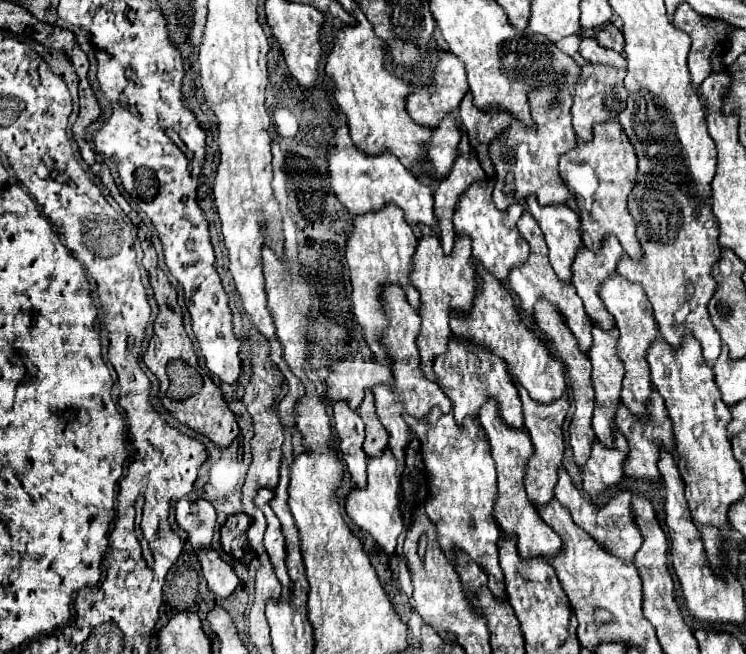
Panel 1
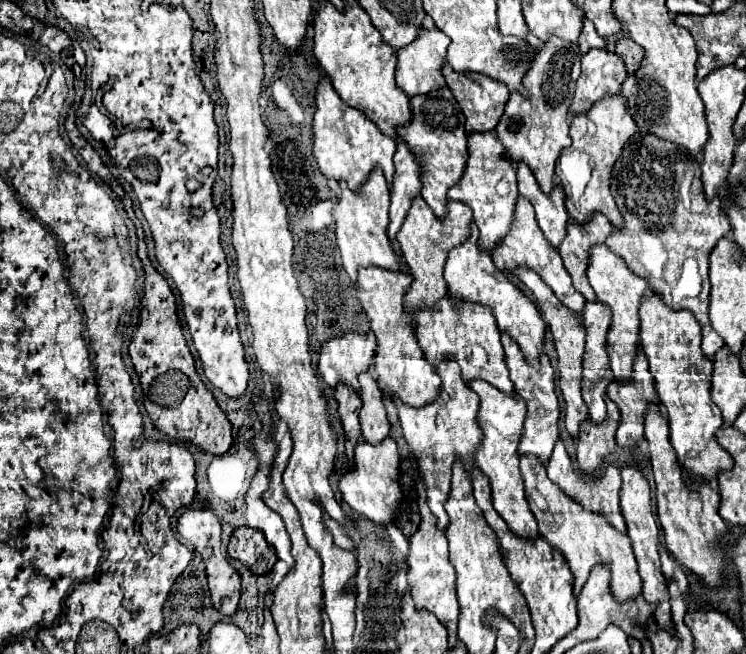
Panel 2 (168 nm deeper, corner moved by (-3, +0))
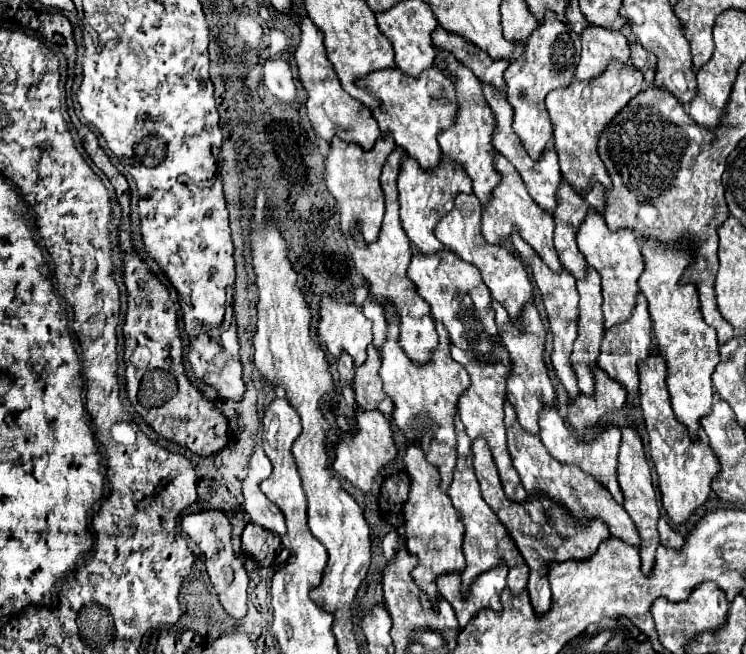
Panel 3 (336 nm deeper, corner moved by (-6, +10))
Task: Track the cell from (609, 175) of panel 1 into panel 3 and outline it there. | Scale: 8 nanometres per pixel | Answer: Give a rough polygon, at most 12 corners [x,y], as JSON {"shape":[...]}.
{"shape":[[630,63],[552,91],[546,107],[564,181],[612,181],[600,133],[642,91]]}

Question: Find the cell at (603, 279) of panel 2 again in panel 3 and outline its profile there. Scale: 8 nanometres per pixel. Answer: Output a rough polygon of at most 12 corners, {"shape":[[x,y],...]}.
{"shape":[[602,215],[580,225],[578,249],[602,277],[604,329],[628,321],[644,257],[638,237]]}

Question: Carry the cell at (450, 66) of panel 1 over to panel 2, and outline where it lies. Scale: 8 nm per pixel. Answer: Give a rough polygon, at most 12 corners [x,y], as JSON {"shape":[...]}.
{"shape":[[423,29],[395,51],[397,85],[407,97],[445,85],[451,39]]}

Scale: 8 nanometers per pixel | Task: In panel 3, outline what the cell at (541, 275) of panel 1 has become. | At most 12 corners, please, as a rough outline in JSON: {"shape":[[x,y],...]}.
{"shape":[[496,155],[500,185],[482,211],[482,235],[506,243],[514,229],[556,273],[554,219]]}

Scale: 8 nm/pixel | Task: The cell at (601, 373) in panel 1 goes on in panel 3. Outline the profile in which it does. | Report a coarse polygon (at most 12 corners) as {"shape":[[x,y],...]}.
{"shape":[[600,275],[578,281],[580,319],[572,367],[584,395],[604,337]]}

